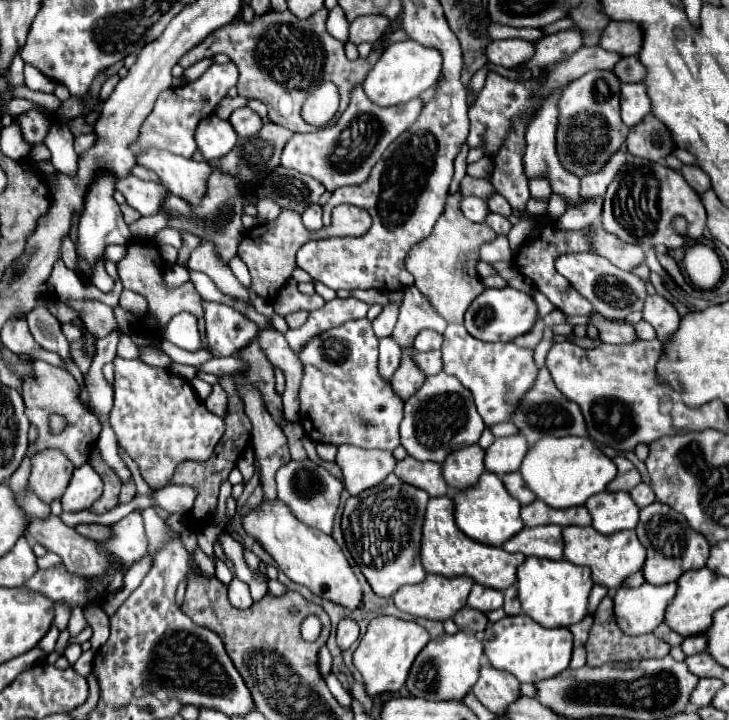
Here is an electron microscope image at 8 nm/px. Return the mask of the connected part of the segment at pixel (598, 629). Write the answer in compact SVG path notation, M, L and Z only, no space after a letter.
M604 597L594 613L594 627L590 631L588 643L586 643L586 651L588 651L588 665L598 667L604 665L608 661L634 661L634 659L650 659L650 657L666 657L670 653L670 645L664 643L662 639L654 637L654 635L640 635L640 637L630 637L626 635L614 617L614 603L612 597Z

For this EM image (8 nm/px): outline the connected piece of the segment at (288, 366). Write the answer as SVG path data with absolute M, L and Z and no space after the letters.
M266 325L260 333L260 349L266 355L266 359L284 373L286 377L286 391L282 393L284 403L284 417L288 421L298 421L300 401L298 401L298 389L302 379L302 365L298 363L298 355L290 349L286 343L284 333L280 333L274 325Z

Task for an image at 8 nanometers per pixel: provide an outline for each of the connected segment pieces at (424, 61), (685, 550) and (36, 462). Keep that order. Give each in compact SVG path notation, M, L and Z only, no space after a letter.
M408 39L408 41L392 43L390 47L386 47L382 57L376 61L376 65L366 75L362 87L364 87L366 97L380 107L402 105L418 97L422 91L430 89L438 81L440 69L442 69L442 55L438 55L438 51L430 47L422 47L418 41Z
M652 503L640 511L640 523L636 527L640 543L648 549L646 563L642 567L644 577L652 585L666 585L678 581L678 577L690 569L702 569L710 557L710 543L692 531L692 527L672 507L664 503Z
M44 451L32 459L32 473L28 489L34 491L44 503L60 499L70 483L74 465L60 451Z

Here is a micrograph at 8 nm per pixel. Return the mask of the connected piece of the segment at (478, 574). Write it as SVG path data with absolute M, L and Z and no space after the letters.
M450 495L432 497L426 509L426 519L422 527L422 547L420 547L422 565L428 573L444 575L444 577L456 577L456 575L468 575L476 583L494 587L494 589L508 589L516 583L516 569L524 563L522 553L508 553L500 547L482 545L470 537L466 537L456 521L454 521L454 501Z

